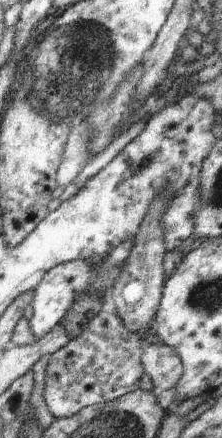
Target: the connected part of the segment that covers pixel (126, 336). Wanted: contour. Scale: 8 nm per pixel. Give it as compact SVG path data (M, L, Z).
M102 311L94 315L80 334L71 338L61 349L48 357L44 399L51 415L57 420L70 418L87 406L99 406L102 403L112 402L135 390L149 390L156 393L157 389L145 373L141 361L146 345L145 339L142 340L136 333L130 332L119 316Z

